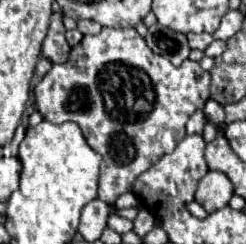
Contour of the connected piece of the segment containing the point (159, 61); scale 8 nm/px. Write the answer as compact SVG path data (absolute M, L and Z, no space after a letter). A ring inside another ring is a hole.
M104 27L98 35L86 35L80 45L70 53L68 63L52 65L52 69L34 87L36 109L50 123L72 121L80 127L88 145L102 155L98 197L108 205L114 205L116 197L130 191L134 179L148 171L162 155L172 153L174 147L186 135L186 121L190 115L204 107L210 97L210 73L196 61L186 59L180 67L174 67L162 55L150 53L146 41L136 29L110 29Z

